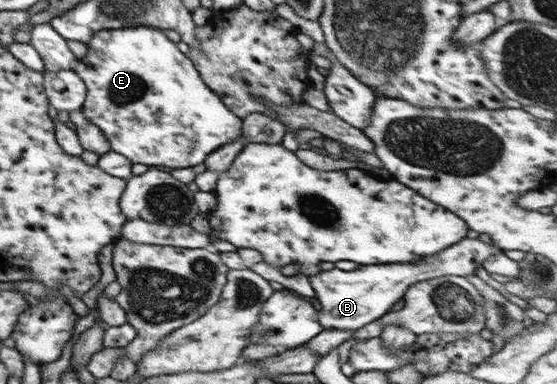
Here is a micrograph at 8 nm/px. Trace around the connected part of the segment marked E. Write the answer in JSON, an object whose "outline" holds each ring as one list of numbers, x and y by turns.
{"outline":[[139,26,102,30,87,44,87,54,73,69,85,83,86,99,81,111,91,123,104,131,112,150,133,164,149,167,193,168,205,162,207,155,242,135,242,119,221,102,205,85,195,65,155,27]]}

